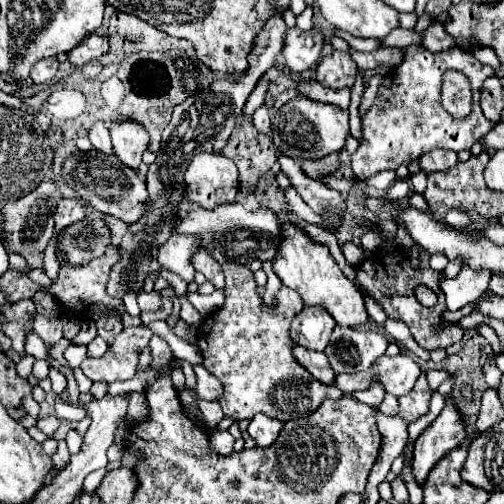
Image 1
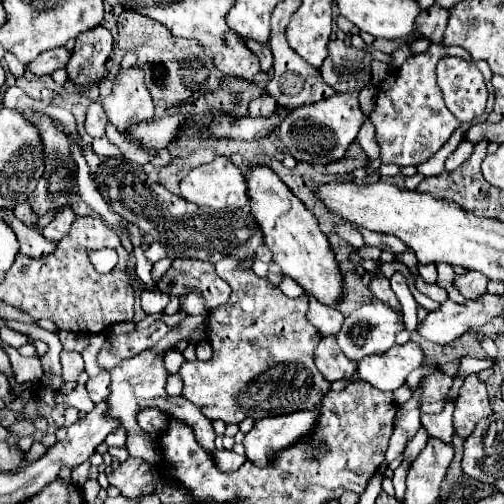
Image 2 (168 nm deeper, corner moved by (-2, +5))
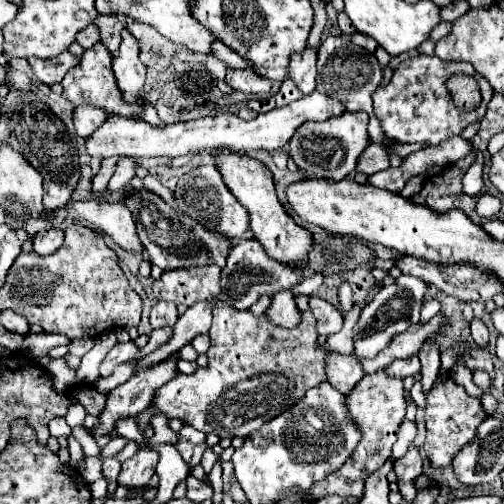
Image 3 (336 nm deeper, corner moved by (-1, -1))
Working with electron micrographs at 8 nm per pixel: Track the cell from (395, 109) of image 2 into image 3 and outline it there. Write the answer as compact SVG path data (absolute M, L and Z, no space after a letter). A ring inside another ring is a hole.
M418 54L418 56L404 60L396 68L392 80L374 92L372 100L374 100L374 114L380 120L380 126L382 126L382 132L386 138L396 140L400 144L418 142L418 144L436 146L442 140L446 140L454 134L460 134L462 128L466 128L468 124L480 122L486 114L486 108L488 108L488 102L493 93L490 82L486 78L482 78L470 62L442 62L438 56L420 56ZM454 72L468 72L478 80L480 90L482 90L482 102L480 102L478 110L472 110L470 114L456 110L456 106L444 86L448 74L454 74Z

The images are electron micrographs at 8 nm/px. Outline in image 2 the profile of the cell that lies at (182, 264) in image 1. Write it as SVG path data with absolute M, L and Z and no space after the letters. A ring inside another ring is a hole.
M153 242L149 248L147 248L147 252L145 252L145 258L149 260L149 262L157 262L157 260L161 260L161 258L165 258L167 256L167 252L165 252L165 248L159 244L159 242Z

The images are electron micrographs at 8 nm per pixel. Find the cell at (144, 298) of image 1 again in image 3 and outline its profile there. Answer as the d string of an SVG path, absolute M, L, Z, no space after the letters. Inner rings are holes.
M156 302L150 310L152 328L174 326L176 318L178 318L178 312L176 312L176 304L172 304L172 302Z

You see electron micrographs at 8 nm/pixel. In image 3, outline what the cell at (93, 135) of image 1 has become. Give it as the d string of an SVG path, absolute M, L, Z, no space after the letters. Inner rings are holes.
M78 106L74 110L74 128L76 134L82 138L90 138L104 122L106 122L106 112L96 106Z

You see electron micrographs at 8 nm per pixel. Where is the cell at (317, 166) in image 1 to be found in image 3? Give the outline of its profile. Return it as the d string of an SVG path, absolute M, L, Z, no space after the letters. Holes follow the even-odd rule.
M370 144L358 158L358 164L356 164L356 172L362 172L366 176L370 174L376 174L380 170L386 170L388 164L388 154L386 154L386 148L380 146L380 144Z

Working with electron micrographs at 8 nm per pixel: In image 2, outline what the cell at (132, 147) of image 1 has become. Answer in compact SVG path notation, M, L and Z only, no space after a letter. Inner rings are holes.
M137 66L119 68L113 82L113 92L103 98L103 108L120 134L135 123L151 119L153 100L143 82L143 72Z

